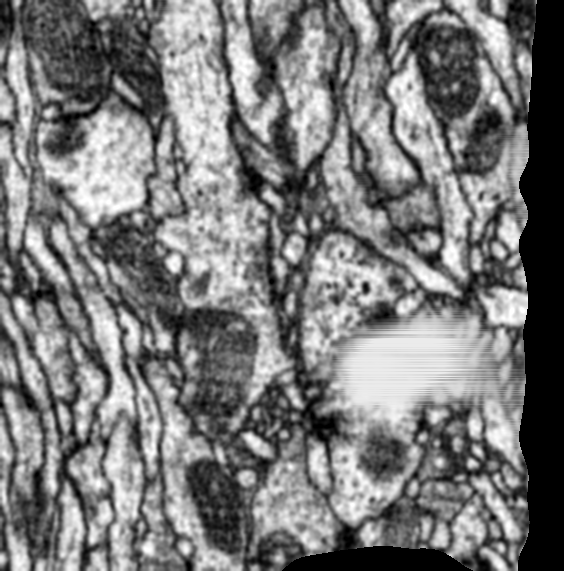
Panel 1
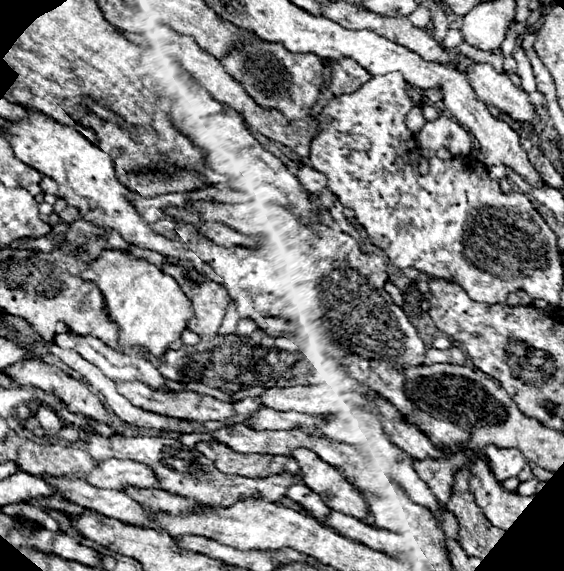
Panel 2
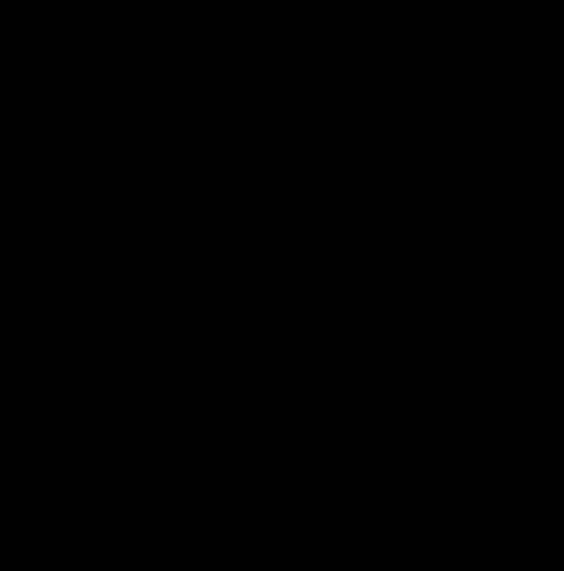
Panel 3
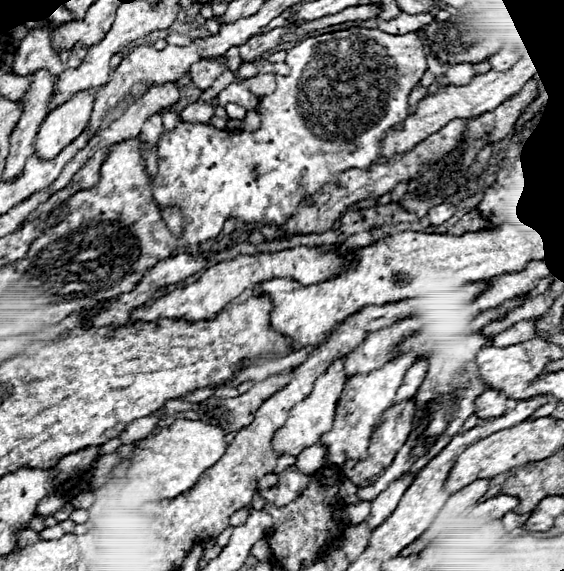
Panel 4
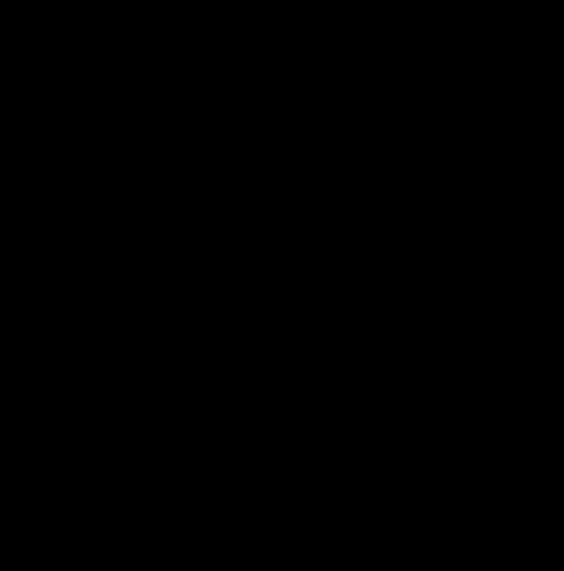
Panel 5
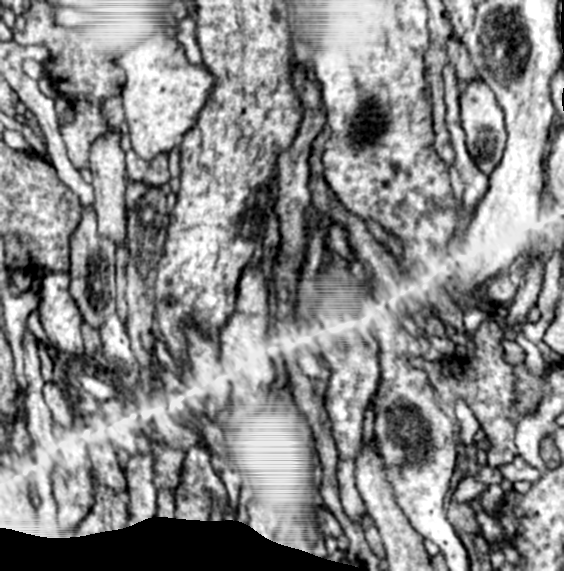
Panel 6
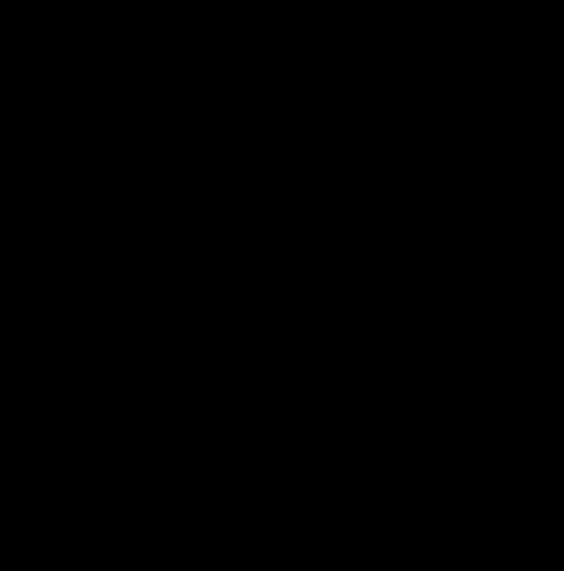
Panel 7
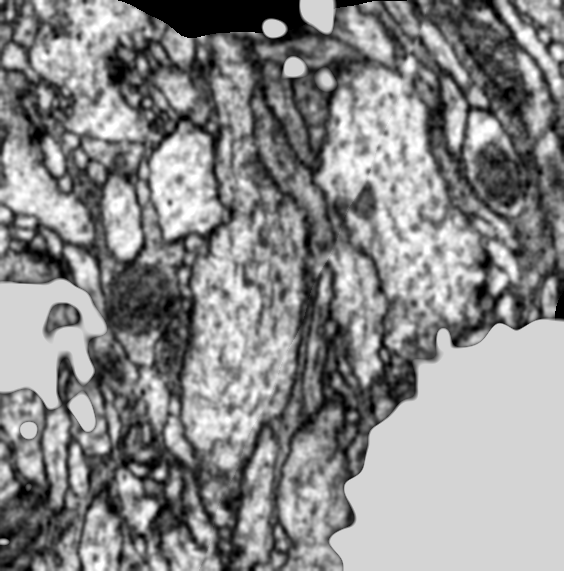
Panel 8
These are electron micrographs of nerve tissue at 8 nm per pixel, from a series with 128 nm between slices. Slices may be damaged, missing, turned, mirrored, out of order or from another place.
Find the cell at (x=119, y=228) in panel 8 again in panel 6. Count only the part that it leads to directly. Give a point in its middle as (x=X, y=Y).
(x=108, y=165)

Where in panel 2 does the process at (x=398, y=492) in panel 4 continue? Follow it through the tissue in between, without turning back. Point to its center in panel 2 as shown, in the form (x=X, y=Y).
(x=112, y=474)

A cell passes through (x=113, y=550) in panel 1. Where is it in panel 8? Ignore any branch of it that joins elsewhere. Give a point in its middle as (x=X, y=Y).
(x=120, y=374)

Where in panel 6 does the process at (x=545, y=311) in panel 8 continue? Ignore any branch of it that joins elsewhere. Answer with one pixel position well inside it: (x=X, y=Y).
(x=528, y=296)

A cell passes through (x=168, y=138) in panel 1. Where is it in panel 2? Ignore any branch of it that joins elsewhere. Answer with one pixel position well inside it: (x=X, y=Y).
(x=210, y=301)

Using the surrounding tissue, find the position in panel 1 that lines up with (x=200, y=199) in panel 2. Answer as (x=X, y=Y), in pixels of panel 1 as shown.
(x=231, y=161)

